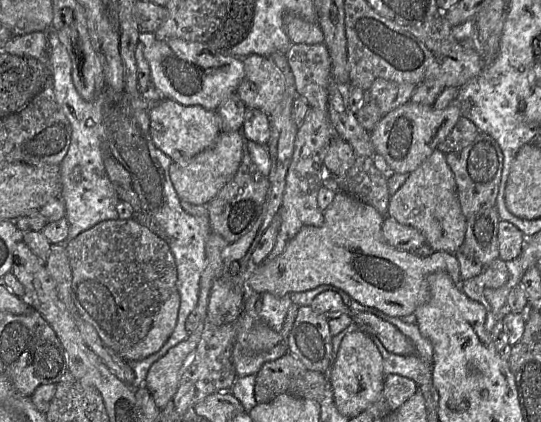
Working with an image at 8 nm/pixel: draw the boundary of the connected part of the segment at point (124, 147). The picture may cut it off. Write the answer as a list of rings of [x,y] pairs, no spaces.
[[[53,29],[46,31],[46,35],[54,95],[71,126],[70,146],[59,165],[60,197],[65,205],[65,217],[69,225],[66,242],[101,221],[118,219],[116,206],[119,198],[105,169],[106,150],[130,174],[132,188],[141,203],[141,211],[134,218],[168,244],[175,260],[176,291],[180,297],[177,323],[158,352],[141,361],[129,362],[136,376],[132,388],[140,387],[144,384],[152,364],[189,336],[185,322],[198,304],[200,279],[207,262],[205,245],[211,231],[209,219],[193,216],[181,207],[179,196],[170,178],[172,160],[155,146],[151,137],[149,110],[133,109],[125,92],[116,95],[108,88],[94,101],[85,101],[73,83],[72,62],[67,49]]]

